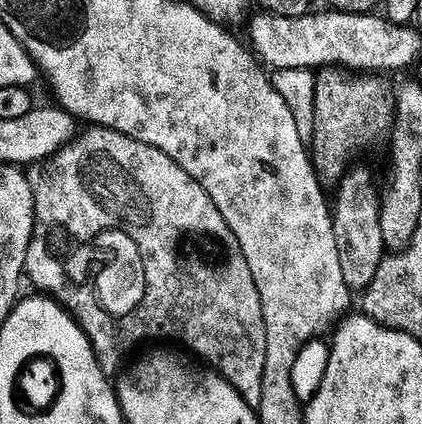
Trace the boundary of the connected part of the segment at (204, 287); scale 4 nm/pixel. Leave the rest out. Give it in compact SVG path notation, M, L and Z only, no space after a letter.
M102 126L82 129L40 170L41 174L34 173L31 178L35 218L33 239L25 253L27 276L61 278L63 268L67 268L73 280L81 280L75 278L75 274L81 274L79 270L85 266L83 255L92 251L89 249L108 234L122 234L137 249L137 264L143 264L141 299L135 302L131 312L123 316L111 314L115 338L109 352L101 350L97 358L103 373L116 375L122 369L121 361L148 338L174 338L190 346L202 358L198 358L202 363L226 378L241 393L247 405L260 407L263 368L267 364L267 328L263 324L259 288L255 288L255 276L251 276L251 268L247 268L247 256L243 256L235 232L231 232L227 220L223 220L219 208L215 208L205 189L187 176L171 156L159 152L159 148L151 148L151 144L131 140L131 136L123 136Z

